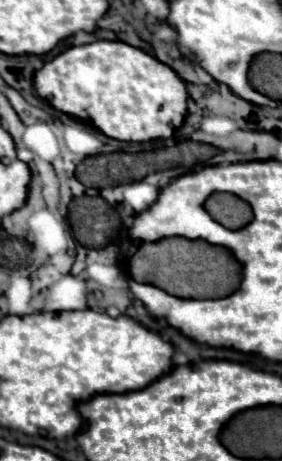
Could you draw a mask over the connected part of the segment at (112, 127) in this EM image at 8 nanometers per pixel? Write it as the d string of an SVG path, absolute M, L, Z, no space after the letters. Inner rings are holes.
M96 40L84 46L72 46L64 50L34 74L34 90L54 110L84 122L92 122L92 126L100 130L104 136L124 142L170 138L174 130L182 126L186 116L186 102L188 102L186 84L176 76L172 68L158 62L154 56L146 54L144 50L112 40Z

